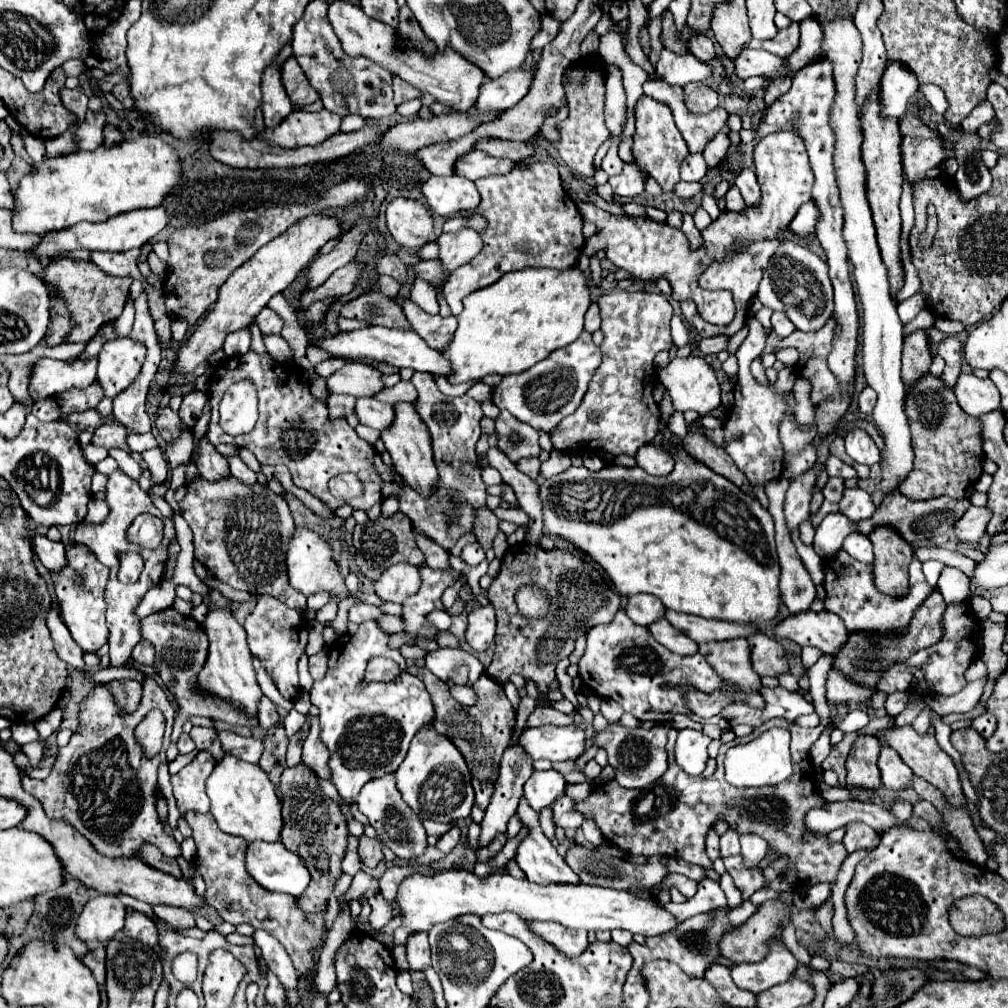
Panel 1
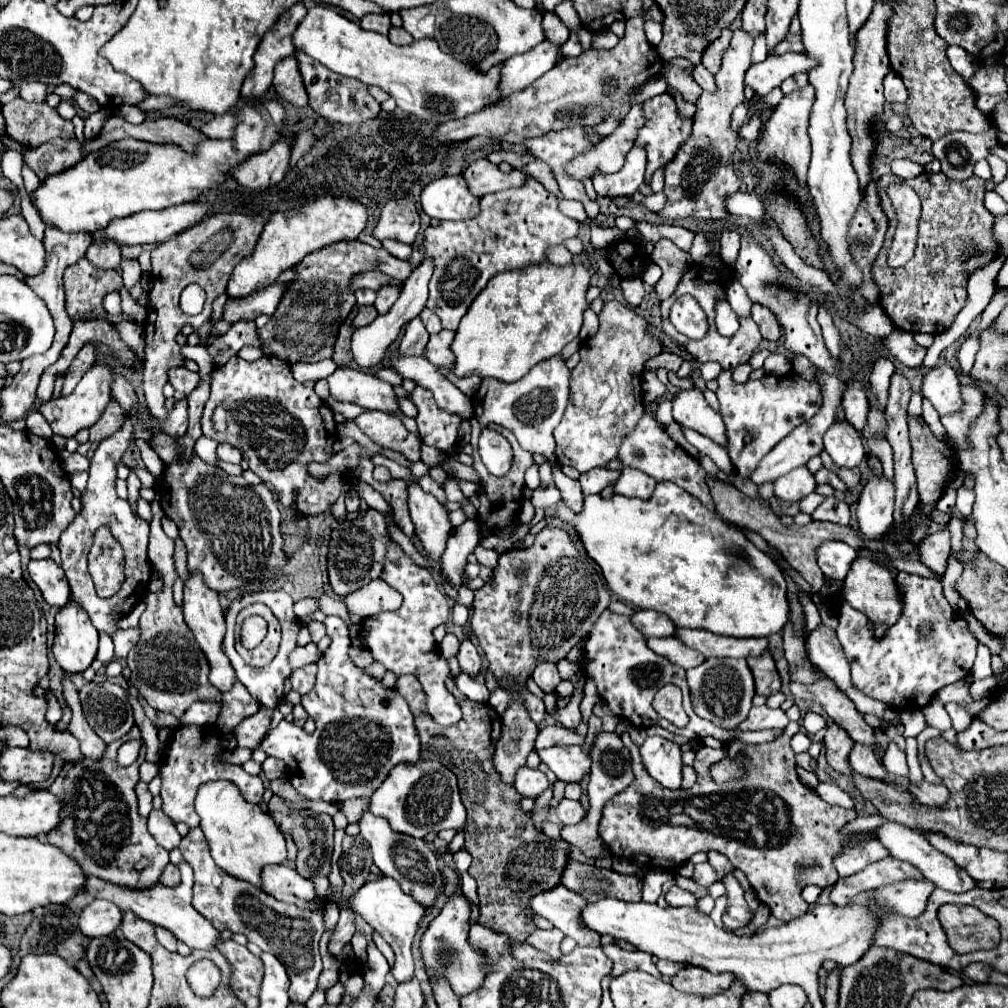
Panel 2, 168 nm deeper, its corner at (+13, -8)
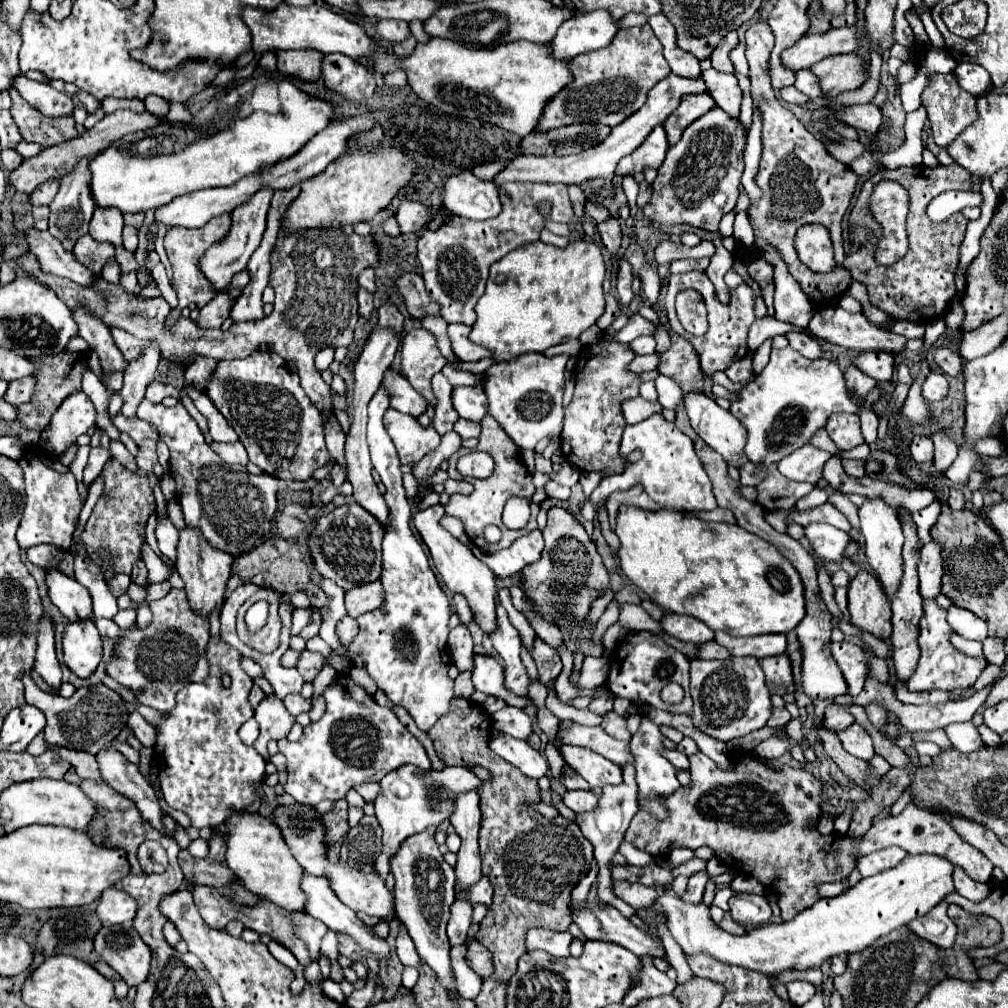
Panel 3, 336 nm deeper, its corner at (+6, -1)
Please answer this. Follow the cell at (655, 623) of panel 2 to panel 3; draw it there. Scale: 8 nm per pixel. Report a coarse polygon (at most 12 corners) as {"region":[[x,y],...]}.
{"region":[[665,614],[667,634],[693,644],[711,642],[715,632],[701,620]]}

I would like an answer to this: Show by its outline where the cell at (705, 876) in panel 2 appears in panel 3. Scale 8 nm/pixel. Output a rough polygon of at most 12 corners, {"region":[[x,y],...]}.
{"region":[[705,870],[689,878],[681,900],[699,904],[709,874]]}

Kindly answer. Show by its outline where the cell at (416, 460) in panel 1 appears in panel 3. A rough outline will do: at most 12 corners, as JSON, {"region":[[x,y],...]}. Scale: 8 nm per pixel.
{"region":[[441,504],[413,516],[445,586],[485,634],[497,630],[497,578],[439,526]]}

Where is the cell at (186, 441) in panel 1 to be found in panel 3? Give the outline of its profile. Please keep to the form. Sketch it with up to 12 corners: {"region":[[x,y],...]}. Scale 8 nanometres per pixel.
{"region":[[231,216],[201,228],[169,228],[165,252],[179,306],[203,308],[213,296],[197,268],[203,252],[229,232]]}

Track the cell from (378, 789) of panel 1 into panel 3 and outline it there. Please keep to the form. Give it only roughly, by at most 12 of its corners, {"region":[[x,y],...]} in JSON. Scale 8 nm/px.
{"region":[[433,828],[393,858],[395,908],[419,956],[453,988],[445,934],[455,872]]}

